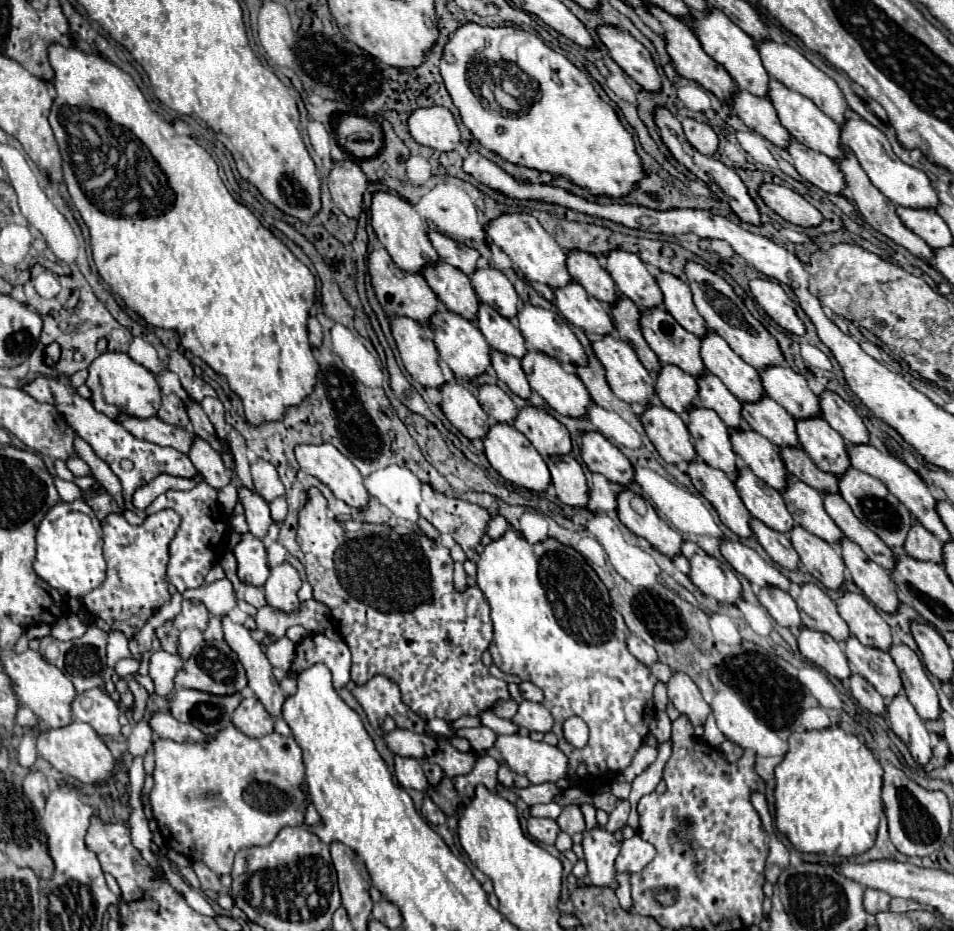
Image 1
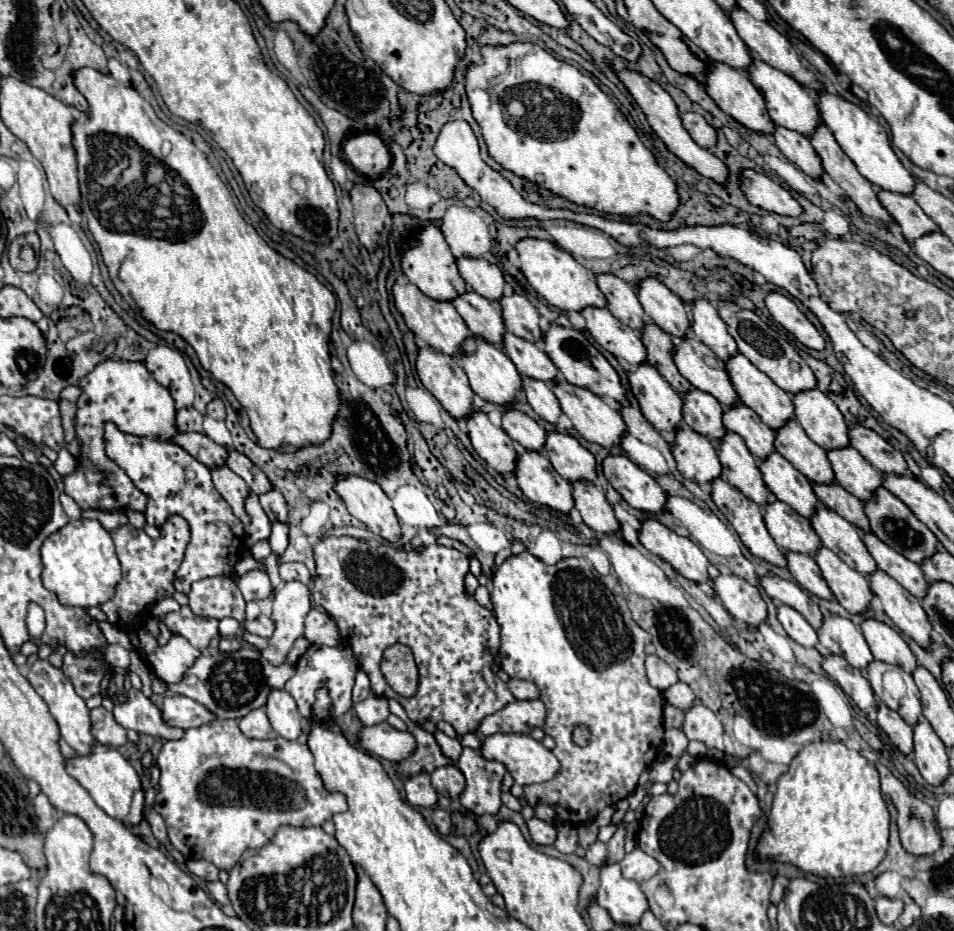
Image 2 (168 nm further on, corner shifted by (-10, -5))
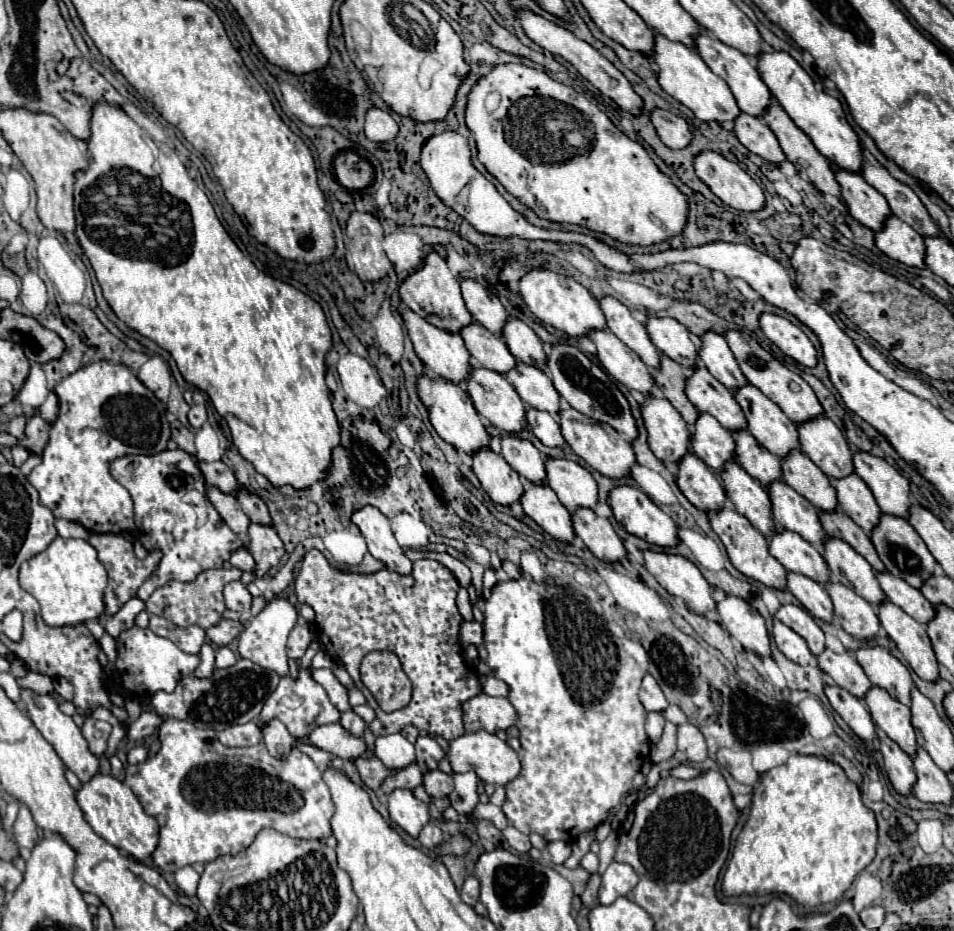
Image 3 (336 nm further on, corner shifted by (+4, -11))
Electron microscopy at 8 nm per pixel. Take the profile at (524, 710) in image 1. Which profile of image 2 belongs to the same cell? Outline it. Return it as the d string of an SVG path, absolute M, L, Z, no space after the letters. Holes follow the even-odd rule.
M540 699L512 701L504 709L484 717L480 723L480 733L530 733L534 727L544 727L544 715L546 711Z

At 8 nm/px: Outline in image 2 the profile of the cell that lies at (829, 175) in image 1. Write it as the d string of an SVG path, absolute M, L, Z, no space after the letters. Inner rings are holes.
M774 125L772 137L774 137L774 145L780 149L780 153L786 159L796 163L806 175L810 175L814 179L820 177L820 173L822 173L820 159L816 159L816 151L812 151L808 137L796 133L796 131L790 131L786 127L780 127L780 125Z

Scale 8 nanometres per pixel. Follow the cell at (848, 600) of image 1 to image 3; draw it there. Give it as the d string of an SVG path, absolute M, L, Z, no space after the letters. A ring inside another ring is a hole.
M864 645L854 651L866 677L872 685L884 687L894 699L910 705L910 691L914 687L910 671L882 645Z

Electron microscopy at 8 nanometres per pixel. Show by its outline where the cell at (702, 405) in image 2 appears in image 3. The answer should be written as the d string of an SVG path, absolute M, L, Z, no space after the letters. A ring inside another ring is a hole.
M698 413L694 431L690 435L690 449L712 469L722 469L722 465L734 457L734 439L728 429L724 429L710 413Z

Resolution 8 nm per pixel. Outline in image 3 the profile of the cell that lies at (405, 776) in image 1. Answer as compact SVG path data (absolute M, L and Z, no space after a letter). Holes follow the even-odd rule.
M394 789L388 797L388 813L396 827L418 837L420 829L430 821L428 805L414 797L412 789Z

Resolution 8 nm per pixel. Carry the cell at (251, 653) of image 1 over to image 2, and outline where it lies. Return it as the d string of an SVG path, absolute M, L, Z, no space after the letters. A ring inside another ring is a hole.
M272 691L266 703L266 711L268 711L268 719L272 723L272 727L276 729L276 733L284 739L298 739L300 735L300 727L302 727L302 717L298 713L296 701L292 699L292 695L288 695L286 691Z

